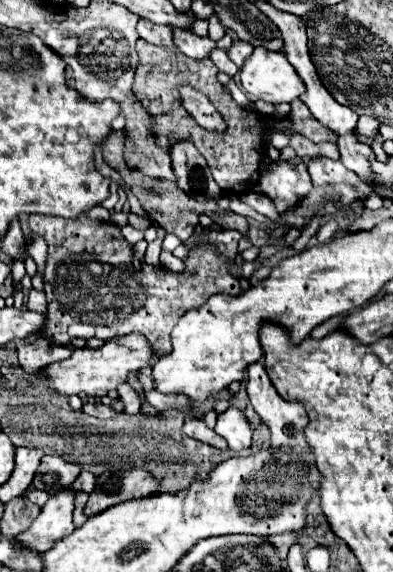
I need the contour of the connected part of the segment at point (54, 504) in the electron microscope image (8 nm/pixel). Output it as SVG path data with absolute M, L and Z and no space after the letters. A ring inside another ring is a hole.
M62 488L54 492L48 498L48 502L42 506L42 512L34 520L34 524L26 532L16 536L16 542L24 548L46 552L60 538L74 532L72 514L74 514L76 494L78 492L74 488Z

